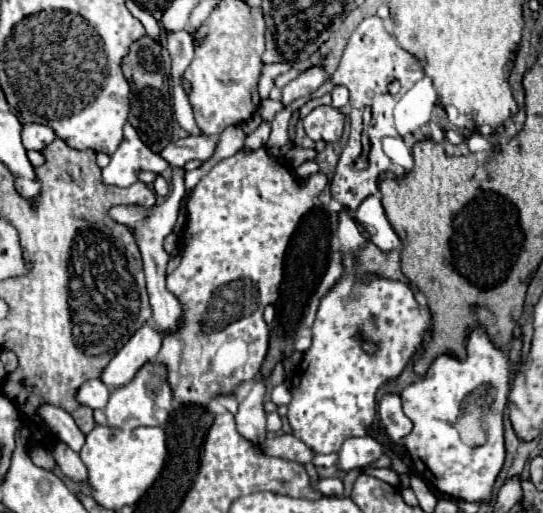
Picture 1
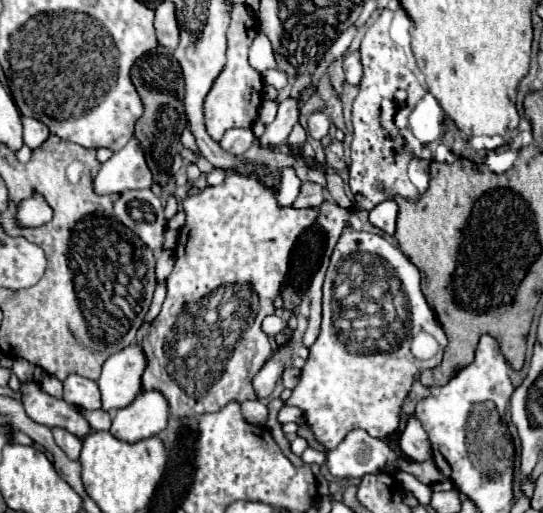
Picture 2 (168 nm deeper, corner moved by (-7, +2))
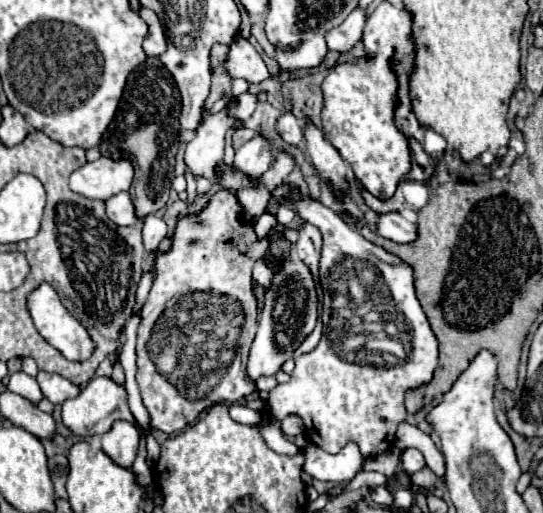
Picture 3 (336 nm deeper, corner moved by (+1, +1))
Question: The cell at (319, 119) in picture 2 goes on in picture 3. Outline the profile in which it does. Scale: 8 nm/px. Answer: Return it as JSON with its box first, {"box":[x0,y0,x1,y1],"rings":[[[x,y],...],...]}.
{"box":[276,113,304,147],"rings":[[[284,113],[284,115],[278,119],[276,131],[280,133],[280,137],[282,137],[286,143],[304,147],[304,129],[298,125],[298,119],[296,119],[292,113]]]}

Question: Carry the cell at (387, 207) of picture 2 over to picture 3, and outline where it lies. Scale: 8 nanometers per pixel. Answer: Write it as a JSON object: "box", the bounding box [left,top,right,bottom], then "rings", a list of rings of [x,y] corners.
{"box":[378,210,417,243],"rings":[[[403,210],[378,215],[378,235],[396,243],[410,243],[417,238],[417,212]]]}

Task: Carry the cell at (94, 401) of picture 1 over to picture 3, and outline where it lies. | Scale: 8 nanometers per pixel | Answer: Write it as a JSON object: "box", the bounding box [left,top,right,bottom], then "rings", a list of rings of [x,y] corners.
{"box":[36,371,82,403],"rings":[[[40,371],[36,375],[36,381],[38,381],[44,397],[48,397],[52,403],[62,403],[64,399],[74,399],[82,391],[78,385],[74,385],[72,381],[64,379],[62,375],[56,375],[56,373]]]}

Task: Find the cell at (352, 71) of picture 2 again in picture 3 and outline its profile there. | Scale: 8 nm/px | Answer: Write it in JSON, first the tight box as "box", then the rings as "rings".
{"box":[326,7,366,53],"rings":[[[356,7],[340,27],[334,27],[326,33],[328,49],[338,51],[338,53],[348,53],[360,41],[364,21],[366,21],[366,11]]]}

